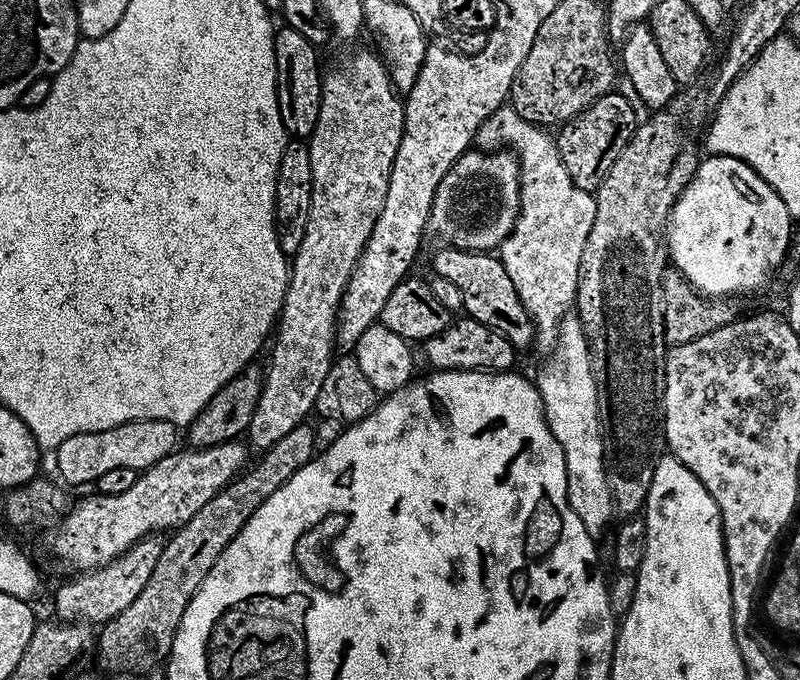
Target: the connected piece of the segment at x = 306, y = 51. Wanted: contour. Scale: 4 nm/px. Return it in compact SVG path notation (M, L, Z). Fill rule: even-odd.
M285 27L276 37L276 67L280 69L280 109L284 115L284 125L289 137L307 141L316 133L323 106L323 86L325 73L320 70L320 56L313 41Z

